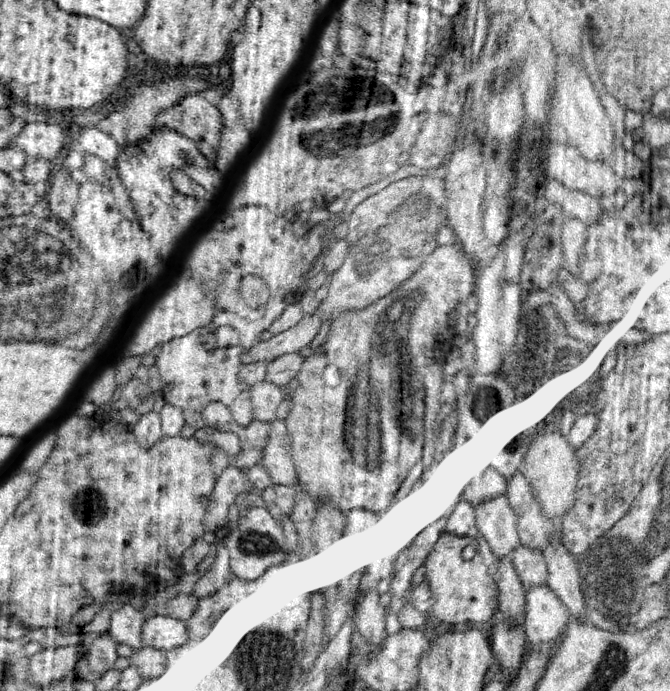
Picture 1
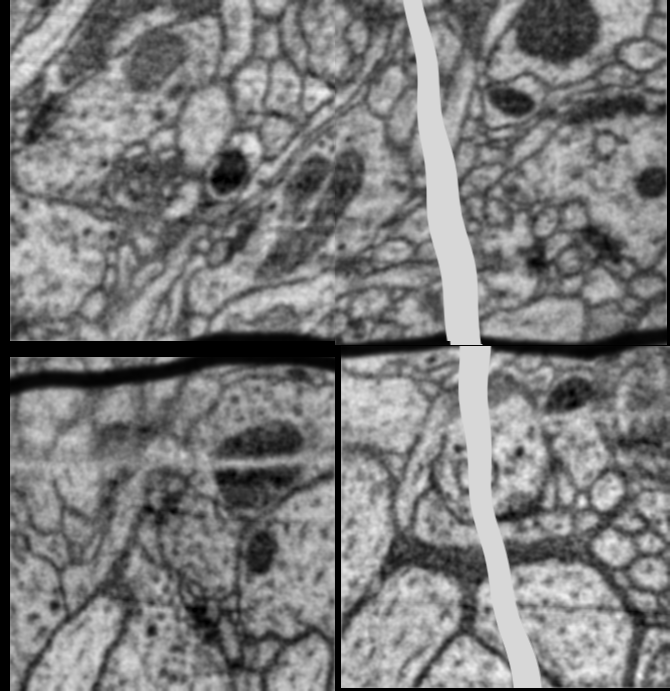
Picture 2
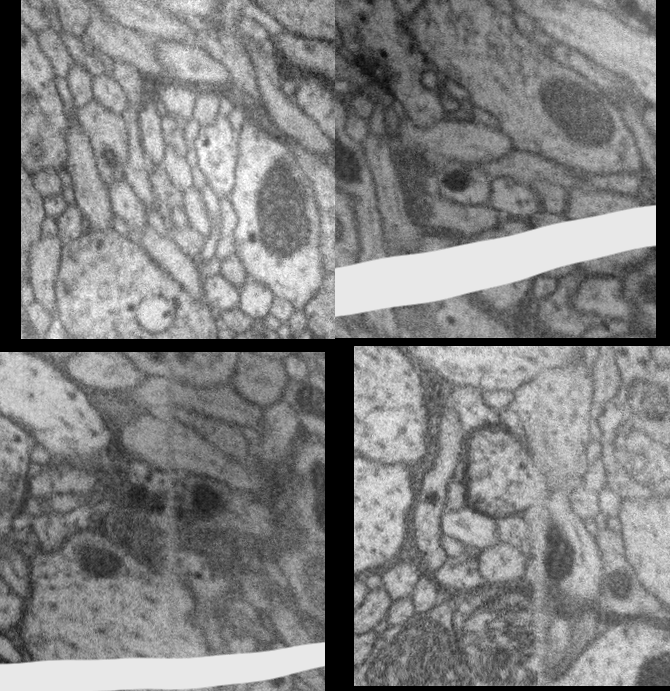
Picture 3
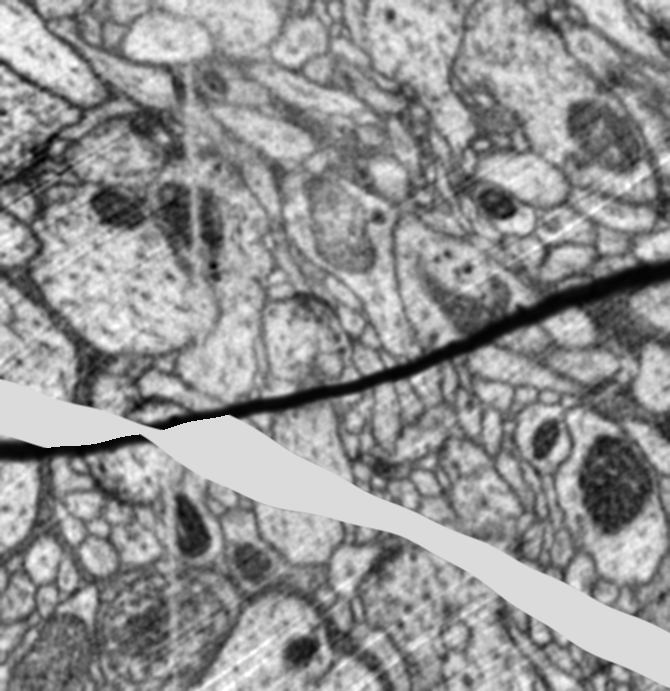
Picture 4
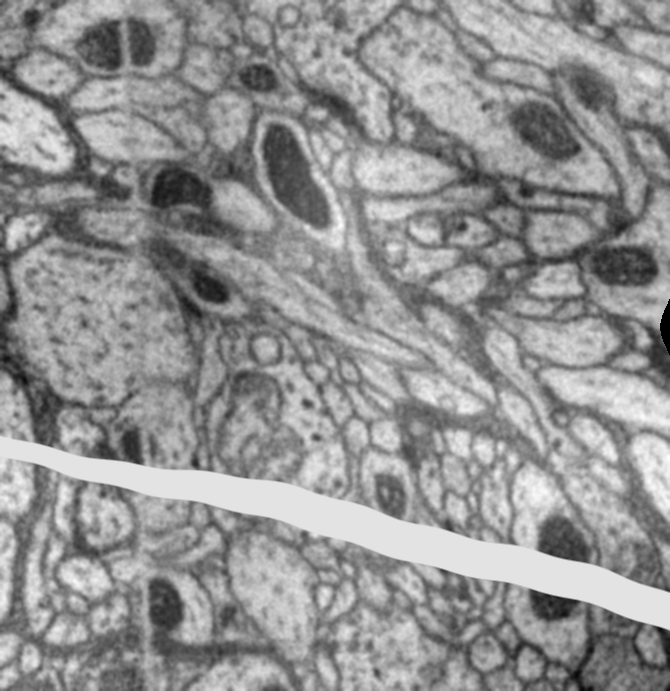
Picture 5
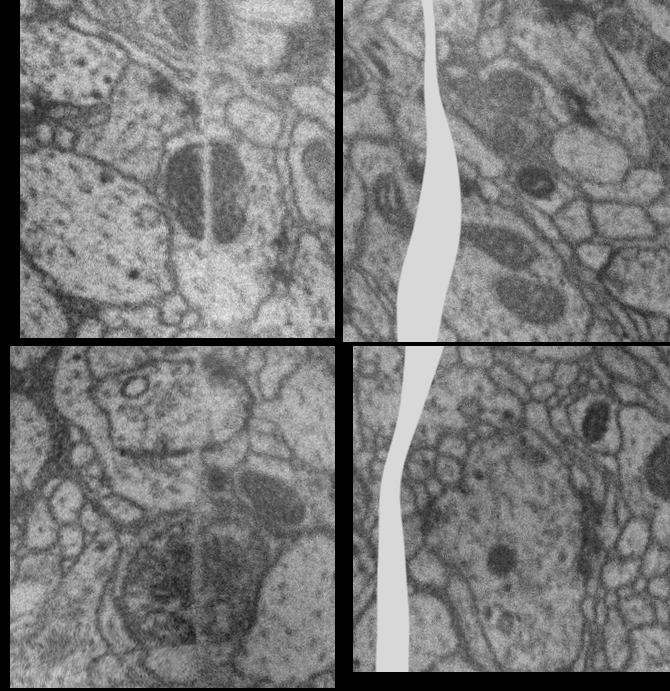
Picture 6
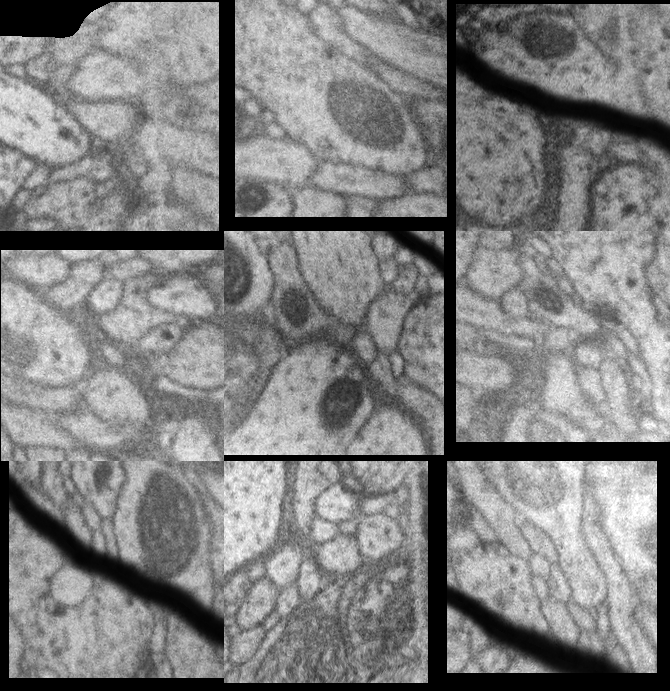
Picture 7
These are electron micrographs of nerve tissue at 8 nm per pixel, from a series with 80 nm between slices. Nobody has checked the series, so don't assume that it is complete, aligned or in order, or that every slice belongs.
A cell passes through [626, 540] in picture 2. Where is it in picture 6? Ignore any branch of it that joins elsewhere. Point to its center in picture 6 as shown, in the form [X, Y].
[66, 500]

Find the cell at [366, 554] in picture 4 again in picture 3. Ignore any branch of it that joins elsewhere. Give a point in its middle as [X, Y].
[45, 264]

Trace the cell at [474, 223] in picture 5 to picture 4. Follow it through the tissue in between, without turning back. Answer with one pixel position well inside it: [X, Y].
[554, 225]

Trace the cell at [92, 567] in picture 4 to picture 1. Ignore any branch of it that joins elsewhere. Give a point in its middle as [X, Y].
[61, 201]

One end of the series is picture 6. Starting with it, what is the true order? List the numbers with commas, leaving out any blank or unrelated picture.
6, 1, 2, 4, 7, 3, 5

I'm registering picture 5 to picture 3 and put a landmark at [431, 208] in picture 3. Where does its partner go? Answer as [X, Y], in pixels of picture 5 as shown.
[401, 252]

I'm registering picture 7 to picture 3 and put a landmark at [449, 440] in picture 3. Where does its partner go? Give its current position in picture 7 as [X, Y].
[577, 192]

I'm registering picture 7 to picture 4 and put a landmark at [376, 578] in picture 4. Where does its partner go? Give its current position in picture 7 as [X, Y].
[415, 322]

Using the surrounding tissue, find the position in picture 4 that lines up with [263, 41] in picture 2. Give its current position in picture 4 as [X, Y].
[625, 242]

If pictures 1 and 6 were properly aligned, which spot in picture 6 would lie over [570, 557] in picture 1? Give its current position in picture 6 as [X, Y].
[661, 167]

